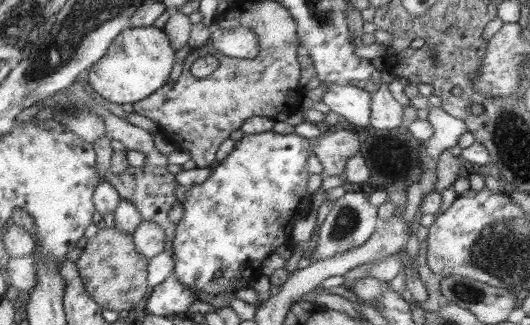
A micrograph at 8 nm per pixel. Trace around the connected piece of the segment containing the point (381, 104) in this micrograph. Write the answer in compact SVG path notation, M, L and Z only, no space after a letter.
M381 86L371 96L370 127L376 130L394 130L402 127L402 115L404 106L398 98L392 94L388 86Z

